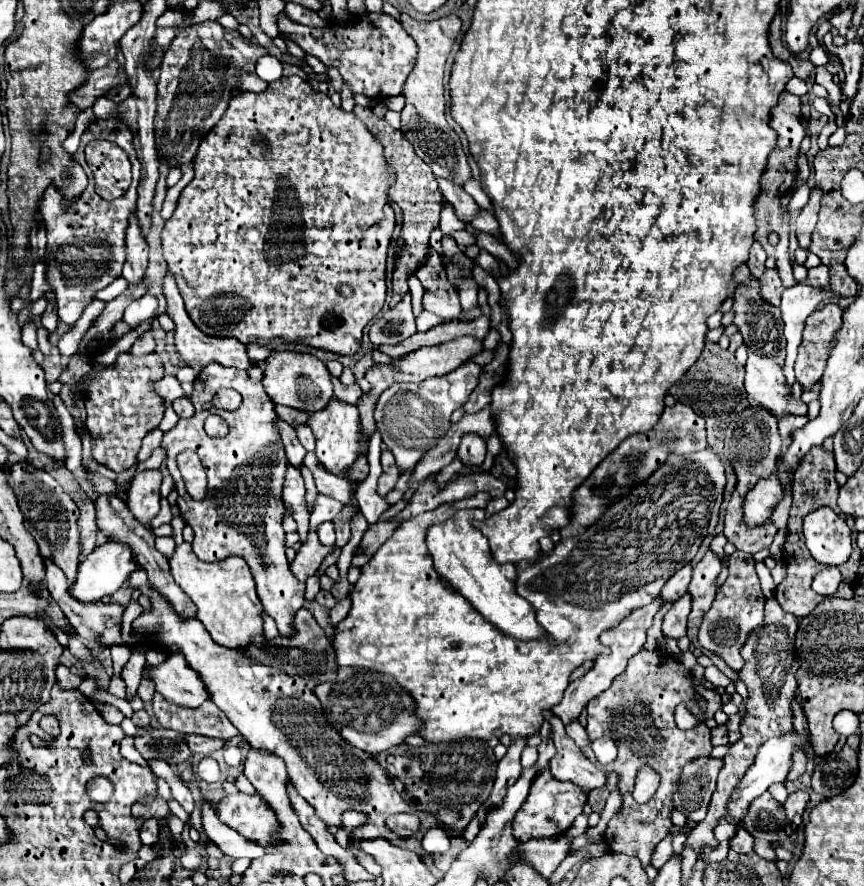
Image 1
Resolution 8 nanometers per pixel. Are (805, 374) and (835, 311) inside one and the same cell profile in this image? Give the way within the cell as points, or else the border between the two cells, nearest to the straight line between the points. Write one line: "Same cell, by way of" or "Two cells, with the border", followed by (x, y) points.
Same cell, by way of (819, 371), (813, 362)

